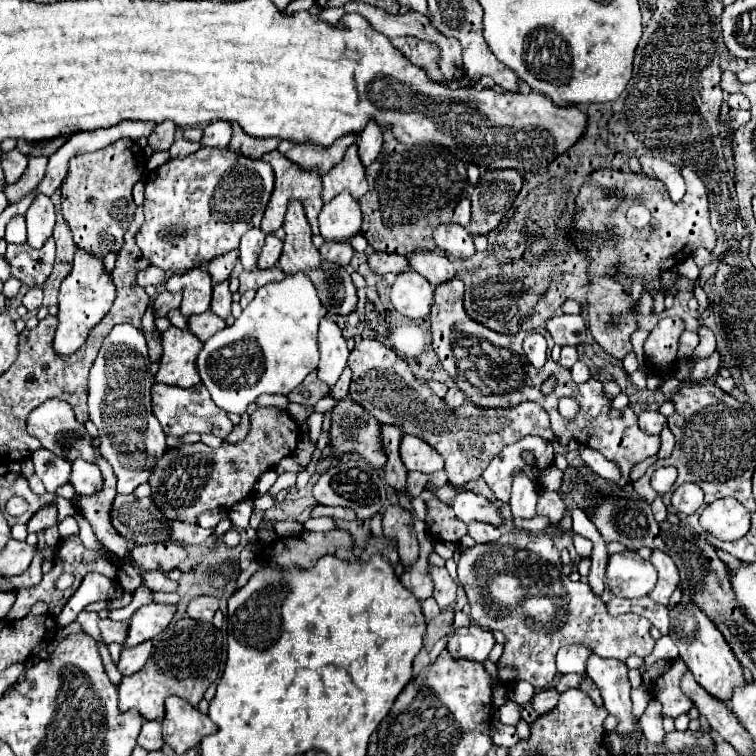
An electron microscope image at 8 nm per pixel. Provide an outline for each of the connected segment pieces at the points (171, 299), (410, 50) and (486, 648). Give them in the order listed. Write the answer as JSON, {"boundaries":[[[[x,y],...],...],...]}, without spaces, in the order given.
{"boundaries":[[[[162,291],[162,293],[156,297],[156,301],[154,301],[154,315],[156,315],[156,317],[164,317],[170,309],[180,307],[180,299],[182,299],[180,293]]],[[[396,37],[396,39],[392,39],[392,45],[406,59],[410,59],[410,63],[414,63],[416,67],[422,67],[432,81],[448,85],[448,81],[442,75],[440,65],[438,65],[440,63],[440,47],[438,45],[434,45],[430,41],[416,39],[416,37]]],[[[470,625],[470,627],[458,629],[456,633],[450,635],[448,651],[456,659],[468,657],[472,661],[484,661],[494,645],[496,645],[496,639],[494,639],[492,631],[488,631],[480,625]]]]}

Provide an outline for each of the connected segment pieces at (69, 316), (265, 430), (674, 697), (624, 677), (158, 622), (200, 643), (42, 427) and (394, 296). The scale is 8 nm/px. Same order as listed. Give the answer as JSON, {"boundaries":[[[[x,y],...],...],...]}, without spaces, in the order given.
{"boundaries":[[[[76,249],[74,267],[70,275],[62,281],[58,295],[58,331],[54,339],[54,349],[60,355],[72,355],[74,351],[78,351],[84,345],[90,329],[98,325],[110,311],[114,299],[116,289],[112,283],[112,275],[104,269],[102,257],[96,257],[84,249]]],[[[258,407],[250,415],[250,431],[244,441],[228,443],[224,441],[218,449],[210,449],[204,443],[180,445],[176,449],[168,449],[164,459],[156,465],[152,473],[152,499],[156,505],[168,515],[168,519],[184,519],[188,523],[196,523],[196,517],[206,509],[224,507],[246,501],[254,493],[254,485],[262,473],[274,469],[274,465],[296,451],[298,443],[298,423],[288,417],[284,411],[276,407]]],[[[678,657],[672,661],[670,669],[654,681],[654,697],[660,699],[660,703],[664,707],[662,709],[664,717],[676,719],[678,715],[688,713],[692,707],[692,701],[688,697],[684,697],[684,693],[680,691],[680,675],[684,671],[686,671],[686,665]]],[[[592,653],[586,661],[586,673],[600,689],[606,711],[618,719],[616,733],[628,737],[636,729],[636,719],[632,715],[630,701],[628,667],[624,665],[624,661],[604,659]]],[[[148,603],[140,607],[130,619],[130,631],[124,647],[134,647],[138,643],[150,641],[160,635],[172,621],[178,605],[162,605],[162,603]]],[[[184,617],[168,627],[142,671],[124,677],[118,695],[120,695],[120,711],[138,709],[144,719],[164,719],[164,701],[170,695],[178,695],[186,699],[190,705],[198,705],[204,697],[204,691],[220,677],[226,665],[226,643],[224,635],[212,625],[204,621],[194,621]]],[[[50,399],[44,401],[42,405],[38,405],[32,413],[30,413],[30,429],[28,435],[36,437],[44,449],[60,455],[66,461],[74,461],[74,459],[84,459],[84,461],[92,461],[96,463],[98,449],[92,447],[92,437],[88,435],[86,427],[76,423],[76,417],[72,415],[72,407],[68,407],[68,403],[64,403],[62,399]]],[[[404,271],[390,289],[392,305],[408,319],[420,319],[430,313],[434,287],[416,271]]]]}

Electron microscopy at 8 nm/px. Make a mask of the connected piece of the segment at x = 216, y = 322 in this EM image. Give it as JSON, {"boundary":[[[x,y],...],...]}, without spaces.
{"boundary":[[[212,311],[200,313],[200,315],[192,315],[188,317],[188,329],[200,339],[200,341],[208,341],[216,331],[224,329],[226,323],[224,319],[220,319],[218,315],[214,315]]]}

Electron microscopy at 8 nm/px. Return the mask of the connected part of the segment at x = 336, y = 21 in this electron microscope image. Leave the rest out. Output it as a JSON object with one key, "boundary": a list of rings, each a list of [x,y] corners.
{"boundary":[[[328,9],[328,11],[320,11],[322,21],[326,21],[326,23],[328,23],[328,25],[332,25],[332,27],[338,27],[344,15],[346,15],[346,11],[342,11],[342,9]]]}

